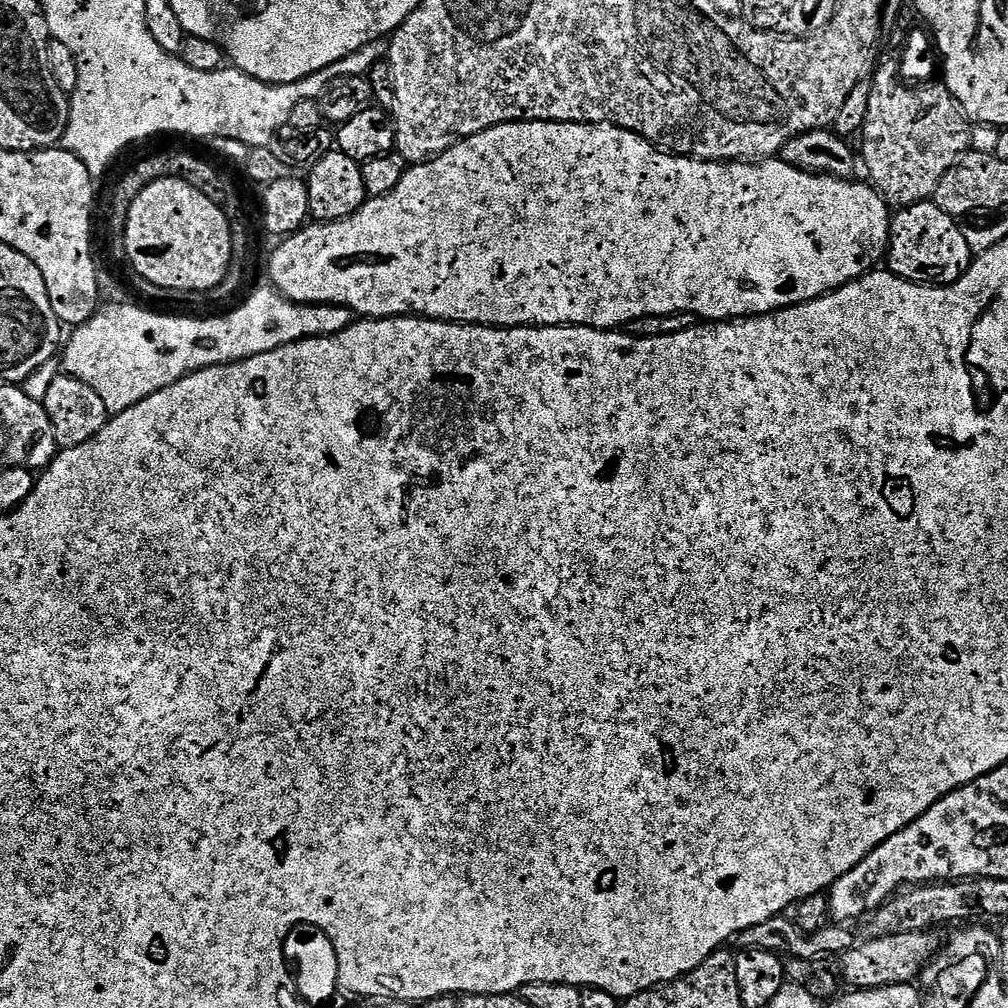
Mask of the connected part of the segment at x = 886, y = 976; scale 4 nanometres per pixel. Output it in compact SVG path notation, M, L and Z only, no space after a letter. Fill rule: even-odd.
M935 931L896 932L892 936L876 936L865 942L857 943L855 948L843 953L844 968L842 980L849 989L867 990L869 988L885 988L899 984L915 985L916 975L924 967L935 961L942 940L935 936ZM849 984L849 985L848 985Z

